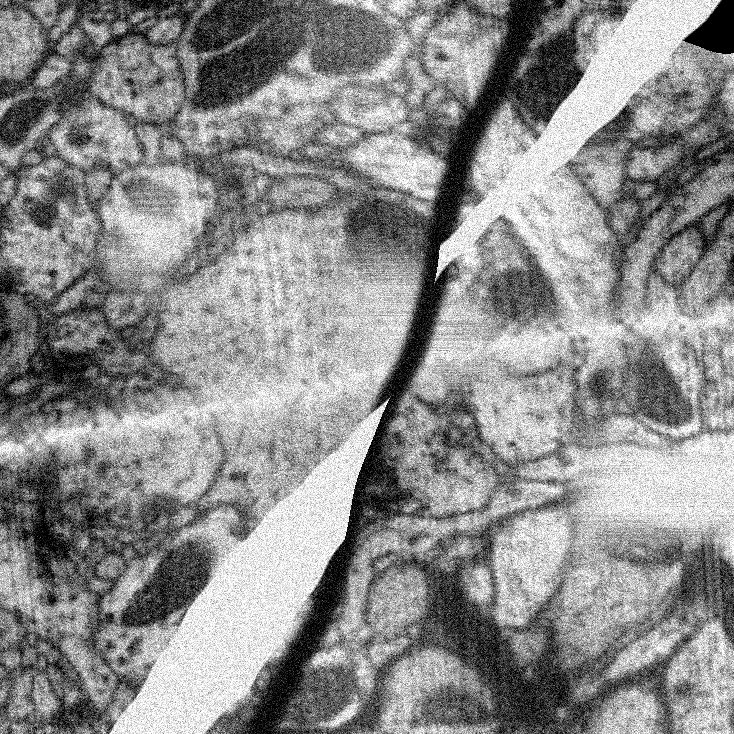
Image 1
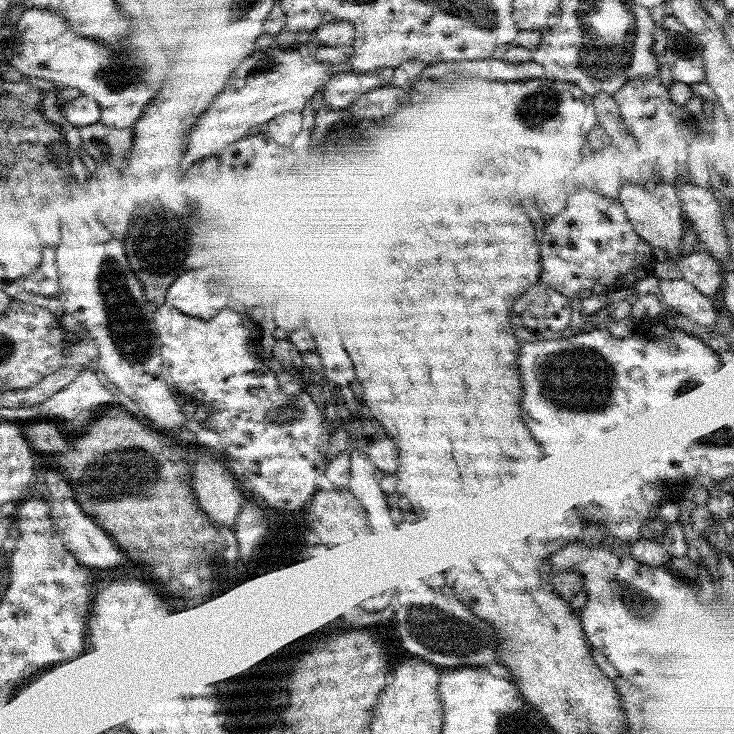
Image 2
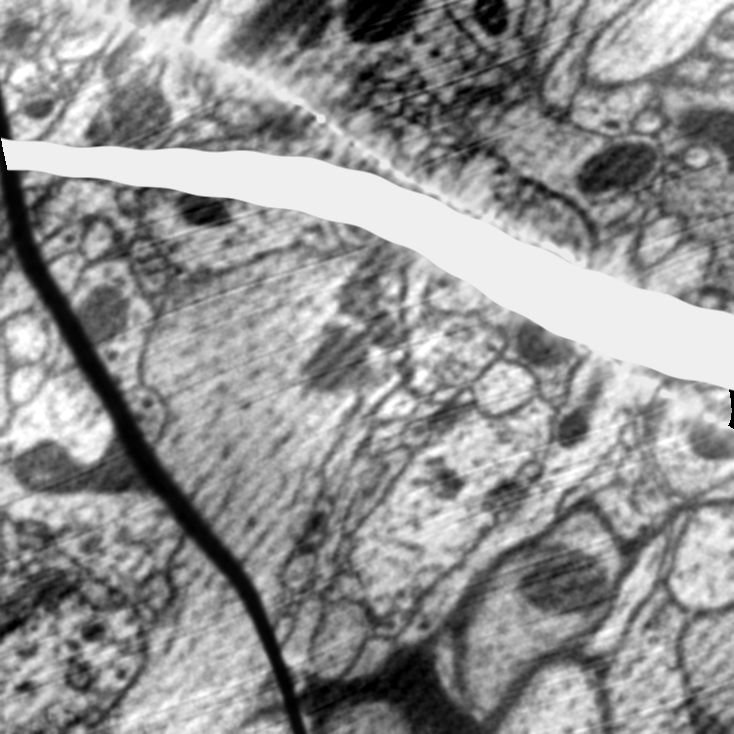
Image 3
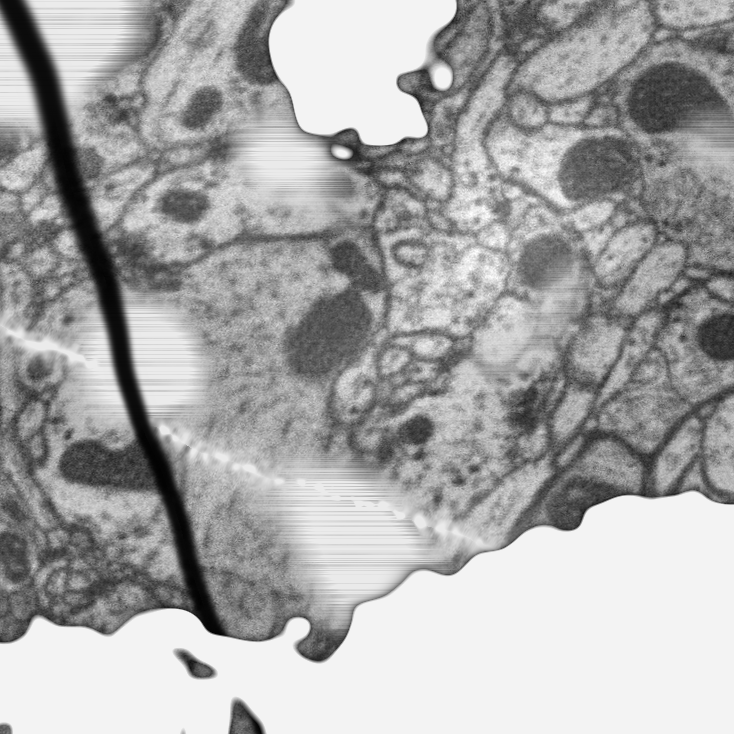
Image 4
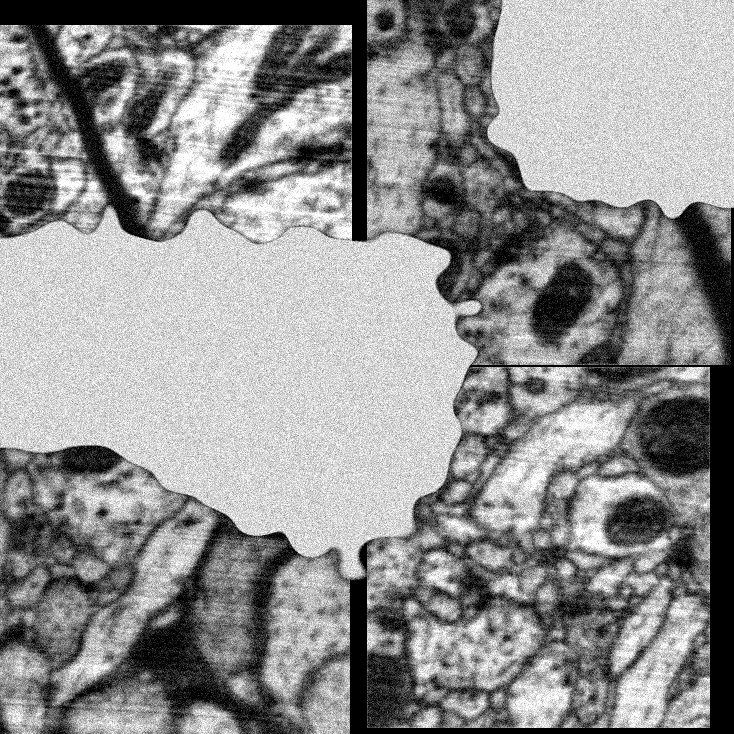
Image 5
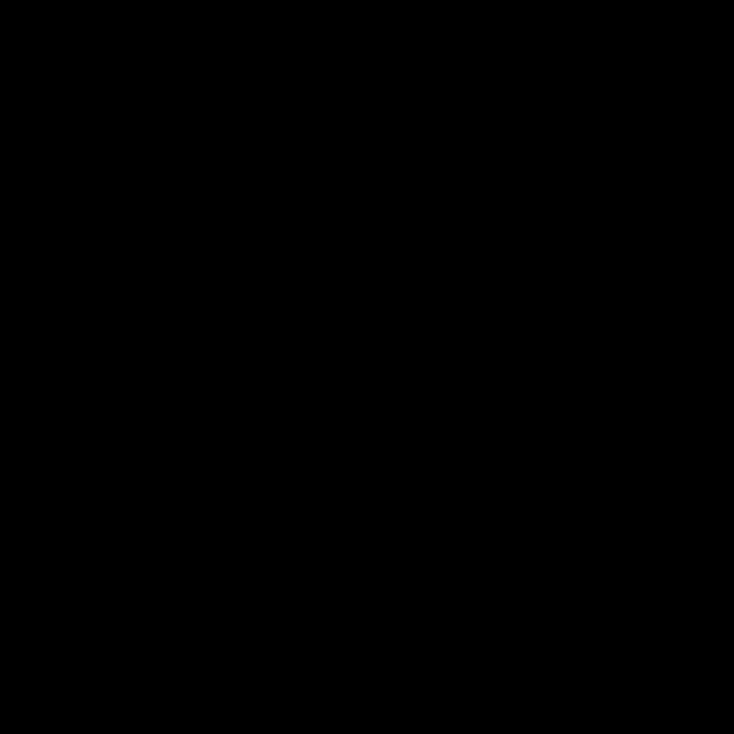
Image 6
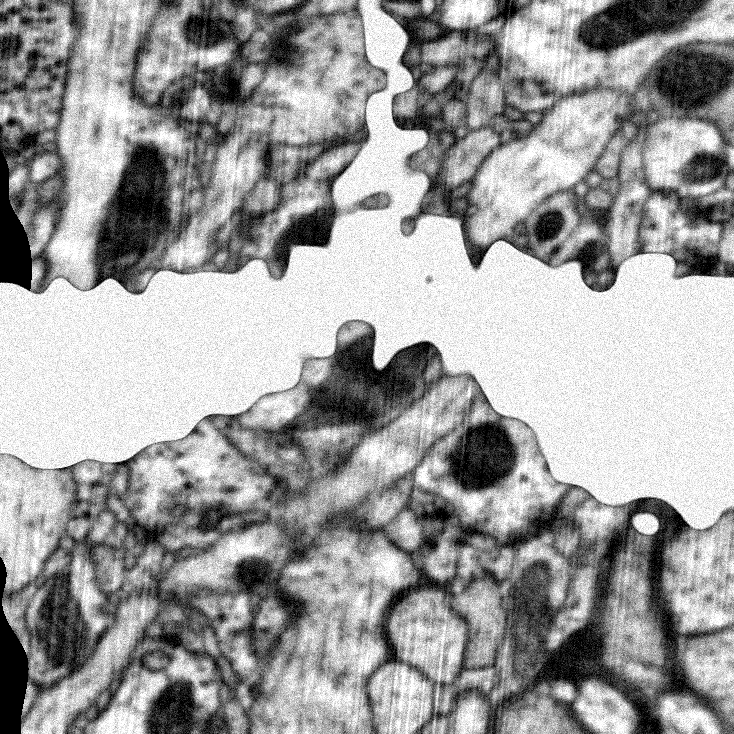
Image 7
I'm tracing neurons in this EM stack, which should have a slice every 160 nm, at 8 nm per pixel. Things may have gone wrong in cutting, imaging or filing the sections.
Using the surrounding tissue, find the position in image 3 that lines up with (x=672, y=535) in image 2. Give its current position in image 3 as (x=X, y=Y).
(x=72, y=561)

